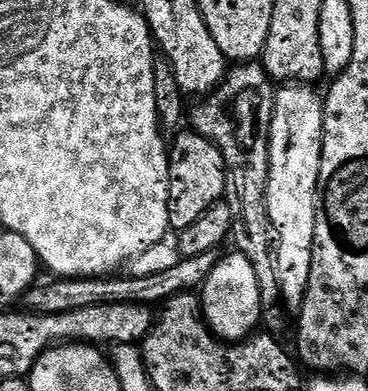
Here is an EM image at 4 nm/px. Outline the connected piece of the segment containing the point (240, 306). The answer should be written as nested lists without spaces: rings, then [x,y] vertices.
[[[231,252],[231,255],[222,257],[212,274],[207,278],[201,288],[202,312],[205,315],[209,327],[221,339],[230,342],[244,341],[246,336],[252,335],[254,330],[260,325],[261,303],[259,302],[259,284],[255,276],[254,267],[245,255],[238,252]]]

